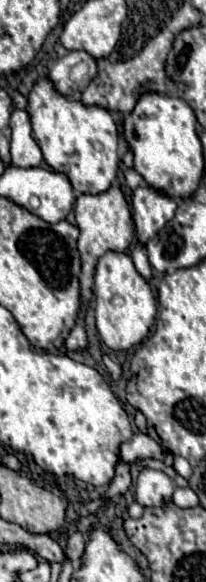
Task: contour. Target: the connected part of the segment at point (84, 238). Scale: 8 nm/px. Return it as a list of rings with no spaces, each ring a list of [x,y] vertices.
[[[110,186],[106,192],[100,194],[80,194],[74,204],[74,214],[76,214],[76,224],[80,228],[80,238],[78,238],[78,250],[82,256],[82,272],[80,272],[80,286],[82,286],[82,300],[84,308],[80,312],[80,318],[76,326],[72,328],[70,336],[66,338],[66,348],[68,350],[82,350],[86,346],[86,332],[84,332],[84,314],[86,314],[86,304],[90,302],[92,296],[92,282],[94,282],[94,266],[98,258],[108,252],[108,250],[118,250],[124,252],[128,250],[128,244],[134,240],[134,222],[132,222],[132,212],[128,208],[128,202],[120,190],[120,186]]]

